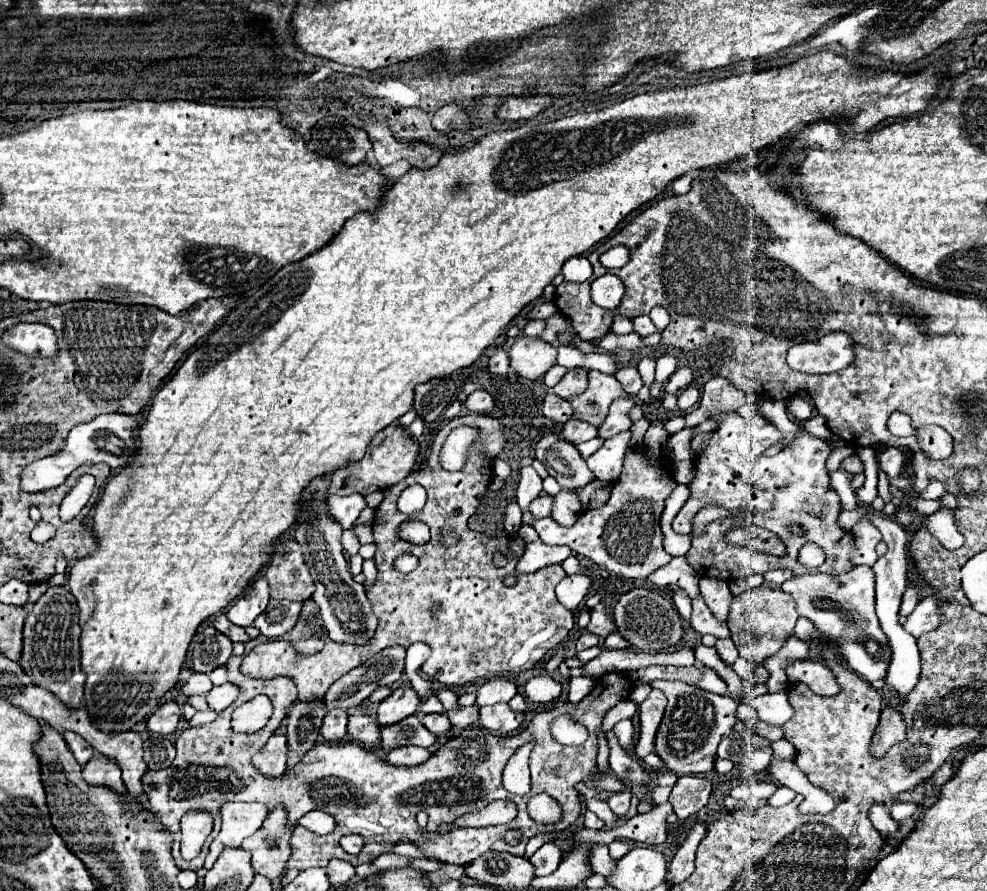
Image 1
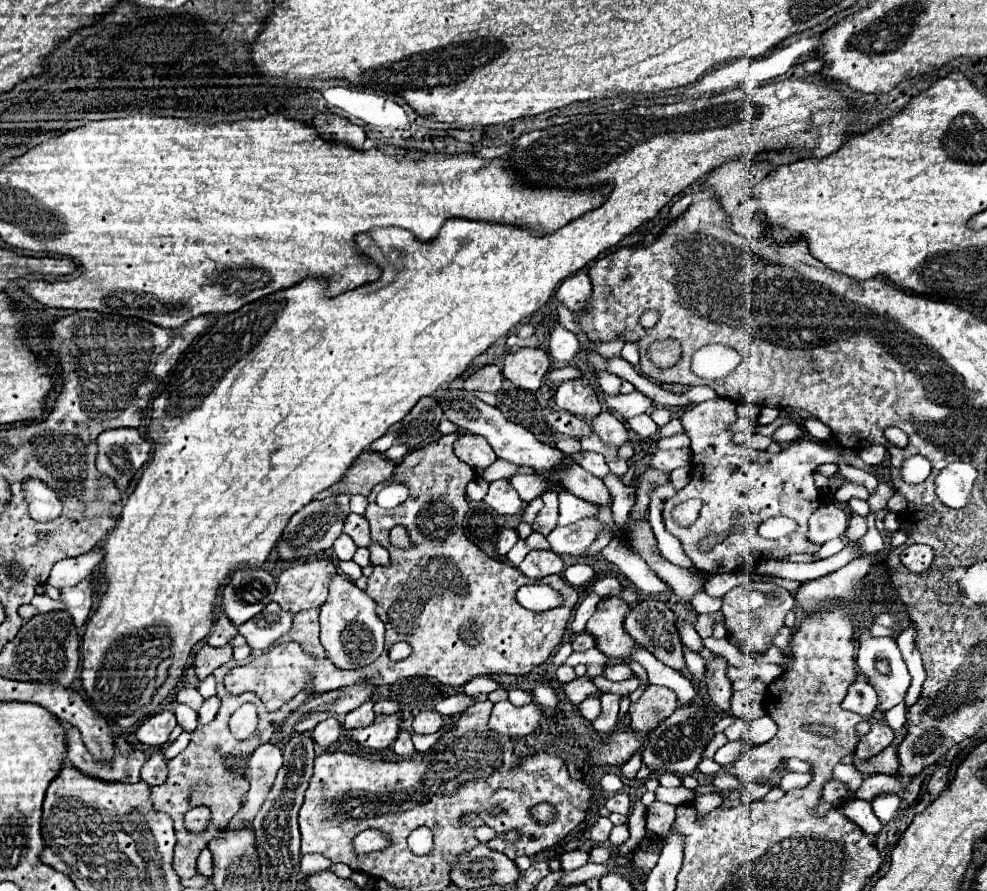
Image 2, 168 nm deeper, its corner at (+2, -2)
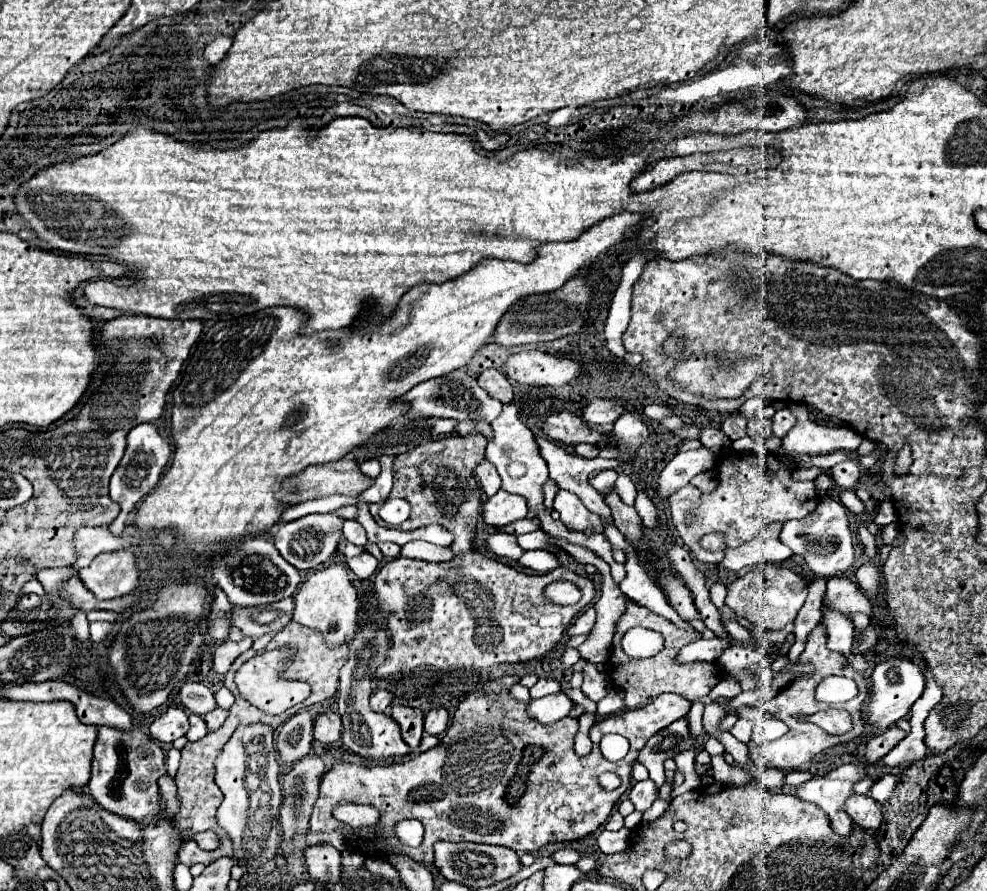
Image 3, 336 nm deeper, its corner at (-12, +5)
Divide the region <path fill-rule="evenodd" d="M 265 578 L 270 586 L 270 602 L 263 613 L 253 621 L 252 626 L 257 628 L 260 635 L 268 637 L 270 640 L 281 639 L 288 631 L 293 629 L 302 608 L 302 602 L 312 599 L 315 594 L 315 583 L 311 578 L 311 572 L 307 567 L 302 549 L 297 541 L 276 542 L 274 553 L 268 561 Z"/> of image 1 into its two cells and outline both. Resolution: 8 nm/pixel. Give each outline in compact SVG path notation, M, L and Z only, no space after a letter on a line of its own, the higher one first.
M296 540L276 542L264 577L267 578L270 586L270 598L272 599L305 602L307 599L312 599L315 594L315 583L305 563L302 549Z
M270 598L267 608L253 621L252 626L257 628L260 635L264 635L270 640L281 639L296 625L301 608L302 602Z

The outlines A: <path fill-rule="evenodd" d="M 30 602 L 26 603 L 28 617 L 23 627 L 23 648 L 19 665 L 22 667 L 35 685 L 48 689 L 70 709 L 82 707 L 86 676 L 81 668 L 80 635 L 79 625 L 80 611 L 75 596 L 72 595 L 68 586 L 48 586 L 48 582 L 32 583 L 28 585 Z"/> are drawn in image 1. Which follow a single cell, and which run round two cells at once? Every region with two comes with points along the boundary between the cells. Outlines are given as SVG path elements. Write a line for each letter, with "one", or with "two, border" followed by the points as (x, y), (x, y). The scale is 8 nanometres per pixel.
A: two, border (48, 586), (31, 606), (30, 610)

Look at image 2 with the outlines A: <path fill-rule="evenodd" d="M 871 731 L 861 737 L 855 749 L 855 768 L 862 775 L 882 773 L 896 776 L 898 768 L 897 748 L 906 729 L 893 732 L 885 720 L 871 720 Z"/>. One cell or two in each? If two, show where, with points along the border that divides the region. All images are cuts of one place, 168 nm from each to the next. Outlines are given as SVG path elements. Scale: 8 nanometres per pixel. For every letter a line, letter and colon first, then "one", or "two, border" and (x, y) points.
A: two, border (895, 732), (894, 739), (885, 748), (864, 761), (855, 759)

